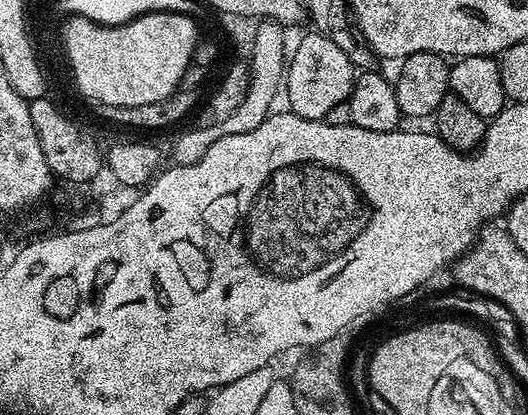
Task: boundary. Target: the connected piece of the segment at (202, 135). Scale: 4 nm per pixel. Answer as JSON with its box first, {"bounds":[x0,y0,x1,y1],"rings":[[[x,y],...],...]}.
{"bounds":[173,20,287,164],"rings":[[[265,20],[260,23],[251,55],[253,59],[248,59],[247,65],[249,67],[249,91],[243,100],[243,104],[239,104],[239,109],[231,115],[228,120],[223,120],[223,124],[215,124],[215,128],[190,128],[181,139],[173,146],[173,154],[178,163],[184,164],[186,162],[197,162],[199,156],[203,156],[203,152],[207,152],[207,148],[211,148],[211,144],[215,144],[215,140],[223,140],[232,134],[239,132],[253,132],[255,128],[259,128],[259,124],[263,124],[263,120],[267,120],[271,111],[274,109],[273,101],[276,100],[277,94],[279,98],[279,91],[282,89],[285,81],[285,67],[287,65],[287,46],[285,50],[285,34],[280,22],[272,20]]]}

